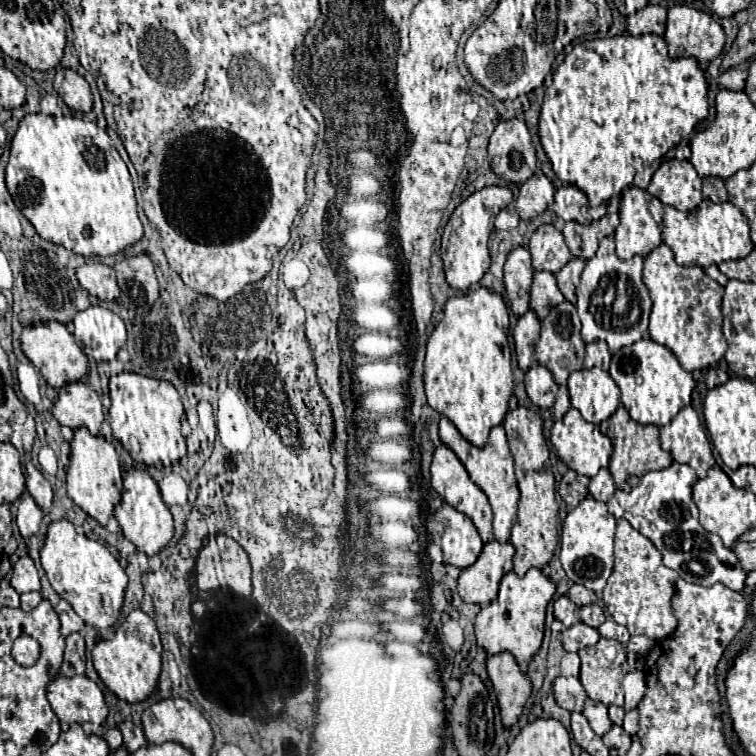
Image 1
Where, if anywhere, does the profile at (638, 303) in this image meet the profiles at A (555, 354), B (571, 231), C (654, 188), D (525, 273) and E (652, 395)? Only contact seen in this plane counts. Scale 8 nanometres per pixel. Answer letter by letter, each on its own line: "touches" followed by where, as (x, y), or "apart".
A: touches (581, 327)
B: touches (598, 246)
C: apart
D: apart
E: touches (629, 344)

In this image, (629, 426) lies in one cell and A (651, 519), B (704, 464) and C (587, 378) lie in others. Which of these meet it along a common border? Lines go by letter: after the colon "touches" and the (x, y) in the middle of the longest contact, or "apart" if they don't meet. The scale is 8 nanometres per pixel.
A: touches (655, 470)
B: touches (663, 448)
C: touches (614, 411)

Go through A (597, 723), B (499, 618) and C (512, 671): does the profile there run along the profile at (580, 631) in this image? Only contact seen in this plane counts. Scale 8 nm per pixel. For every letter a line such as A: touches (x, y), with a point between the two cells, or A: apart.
A: apart
B: apart
C: apart

